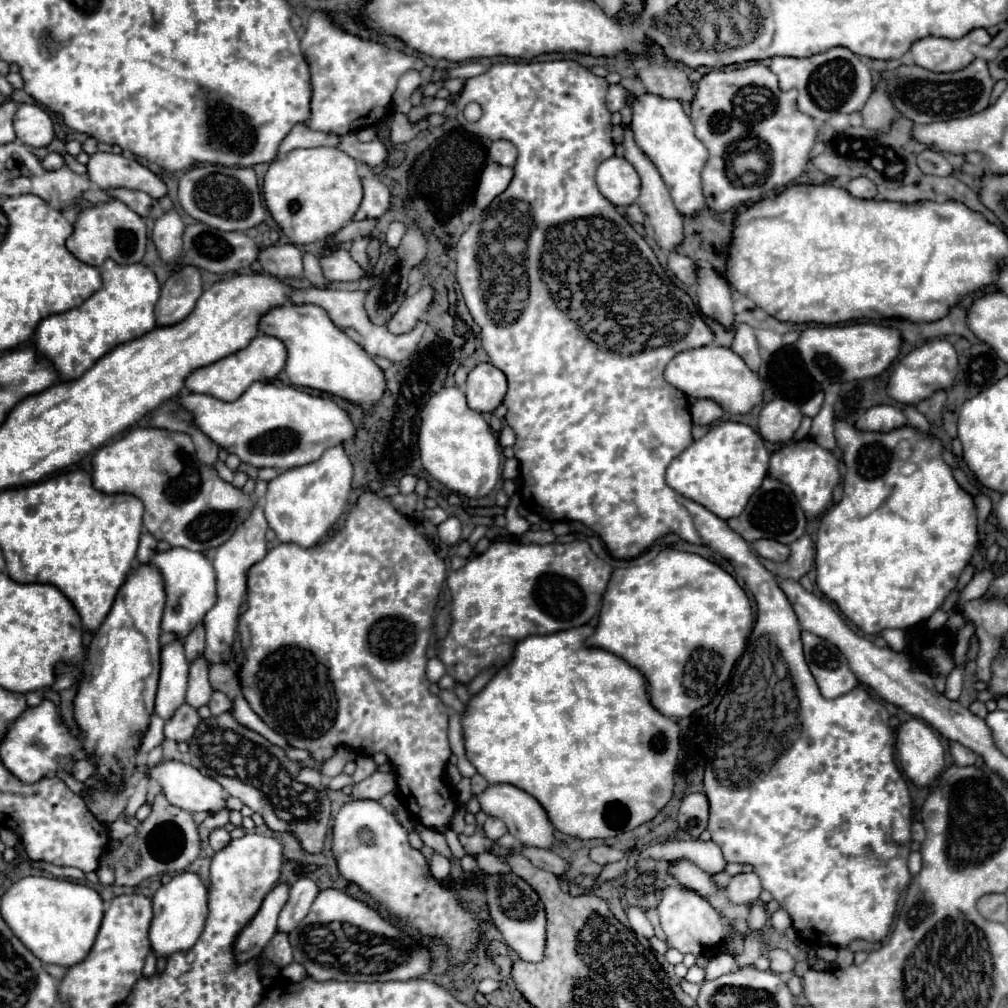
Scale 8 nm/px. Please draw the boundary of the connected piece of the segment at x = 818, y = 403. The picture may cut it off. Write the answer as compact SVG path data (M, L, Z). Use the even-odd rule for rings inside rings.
M816 392L816 394L802 406L802 412L804 412L806 416L814 418L814 416L820 412L822 404L824 404L824 392Z

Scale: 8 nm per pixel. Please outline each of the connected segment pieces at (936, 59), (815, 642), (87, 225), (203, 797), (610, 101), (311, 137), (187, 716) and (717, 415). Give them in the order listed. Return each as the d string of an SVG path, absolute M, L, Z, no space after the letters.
M982 28L972 30L958 40L928 36L912 44L910 58L916 66L922 66L930 72L956 72L972 64L976 58L972 52L974 46L986 46L990 40L992 36Z
M802 632L802 644L810 672L824 698L838 698L858 686L856 676L848 668L846 656L828 640L822 640L812 632Z
M114 200L108 204L100 204L100 206L92 206L92 208L84 208L78 214L78 220L74 224L74 232L70 236L70 240L66 242L68 250L82 260L84 264L90 266L102 266L102 262L106 258L112 258L116 264L120 266L130 266L130 264L138 264L146 252L146 224L144 220L132 212L124 202Z
M168 760L168 762L160 762L158 766L154 768L142 768L138 766L140 772L148 772L150 778L154 778L160 786L162 786L162 792L166 794L168 802L182 808L182 810L188 810L188 812L208 812L208 814L214 814L214 812L220 812L222 808L226 808L226 792L224 788L208 778L208 776L202 776L196 768L184 764L184 762L174 762L174 760Z
M620 84L610 86L610 88L608 88L608 94L606 94L606 108L608 108L610 112L618 112L618 110L624 106L626 94L628 94L628 92L626 92Z
M294 126L286 140L280 144L280 154L288 154L296 148L316 148L316 146L338 146L342 142L340 134L326 134L310 130L308 126Z
M182 704L174 716L170 720L166 720L164 724L164 734L166 738L170 740L176 740L176 742L182 742L182 740L188 740L192 734L194 734L194 728L198 726L198 710L192 708L190 704Z
M696 400L690 408L690 414L694 426L712 426L724 416L724 410L712 400Z

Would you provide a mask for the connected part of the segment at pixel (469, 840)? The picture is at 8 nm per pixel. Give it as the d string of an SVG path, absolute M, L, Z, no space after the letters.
M476 832L474 836L464 836L464 834L460 834L460 842L464 844L466 852L472 854L472 856L476 856L476 854L480 854L480 852L484 852L484 850L490 850L490 846L492 846L492 842L486 840L486 836L482 836L480 832Z

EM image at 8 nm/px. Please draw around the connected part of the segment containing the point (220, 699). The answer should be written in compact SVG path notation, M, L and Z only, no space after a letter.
M214 692L212 694L212 698L210 698L210 710L212 710L212 714L214 716L218 716L218 714L222 714L222 712L226 712L226 710L230 710L232 708L232 702L228 700L228 696L224 694L224 692Z

